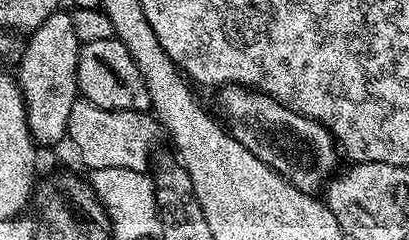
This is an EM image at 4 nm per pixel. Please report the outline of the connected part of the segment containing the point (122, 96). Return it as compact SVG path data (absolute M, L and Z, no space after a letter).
M116 37L93 40L80 45L77 84L80 95L88 98L93 104L97 104L97 108L140 112L151 110L149 88L145 88L145 80L137 64L133 62L133 56L129 56L129 48L125 48L125 44L121 44Z

